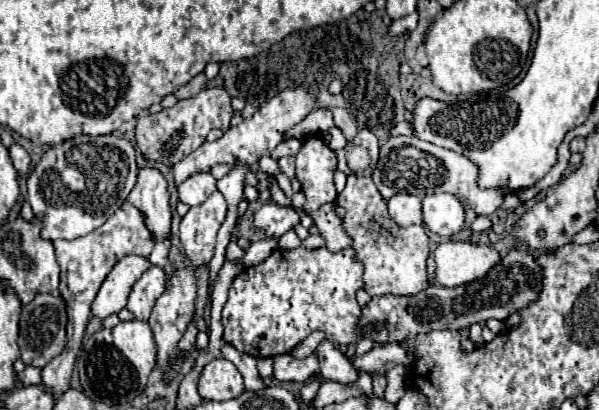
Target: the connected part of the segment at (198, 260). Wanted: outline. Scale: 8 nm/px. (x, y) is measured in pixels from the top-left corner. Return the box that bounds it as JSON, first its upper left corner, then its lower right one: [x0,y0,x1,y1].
[179,190,227,266]

